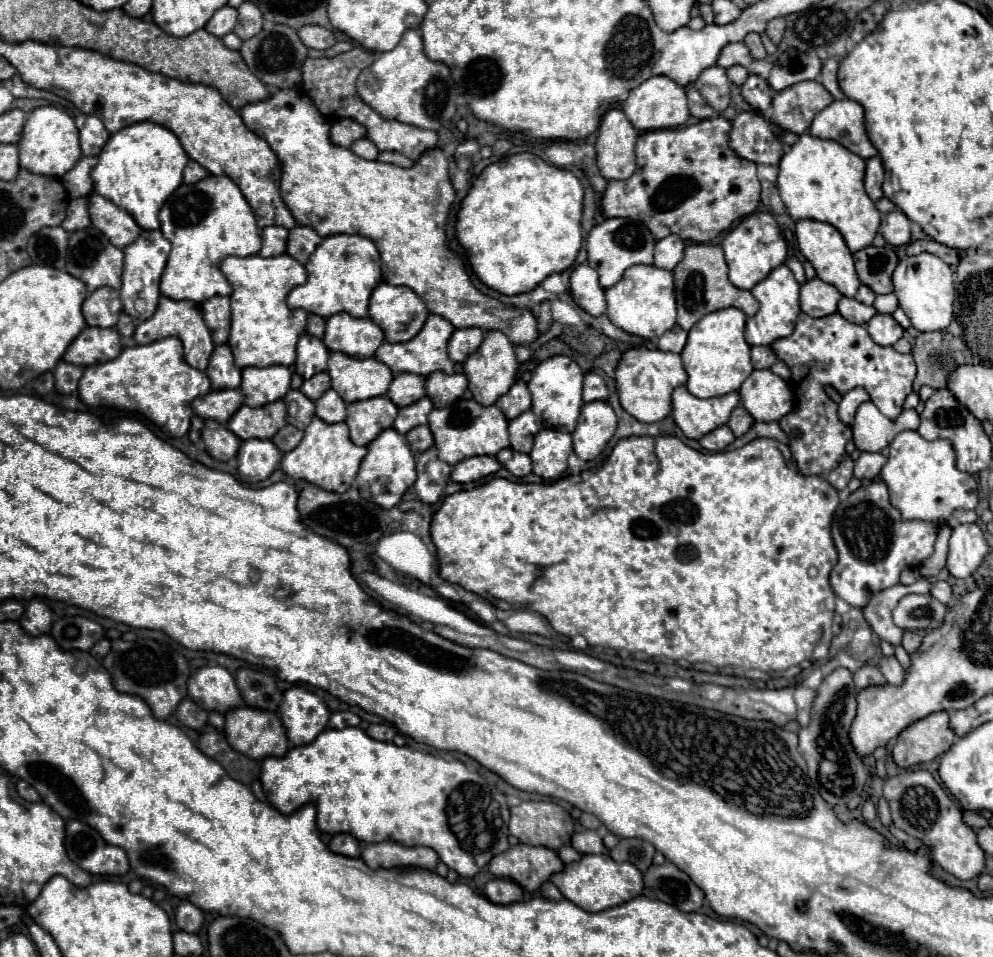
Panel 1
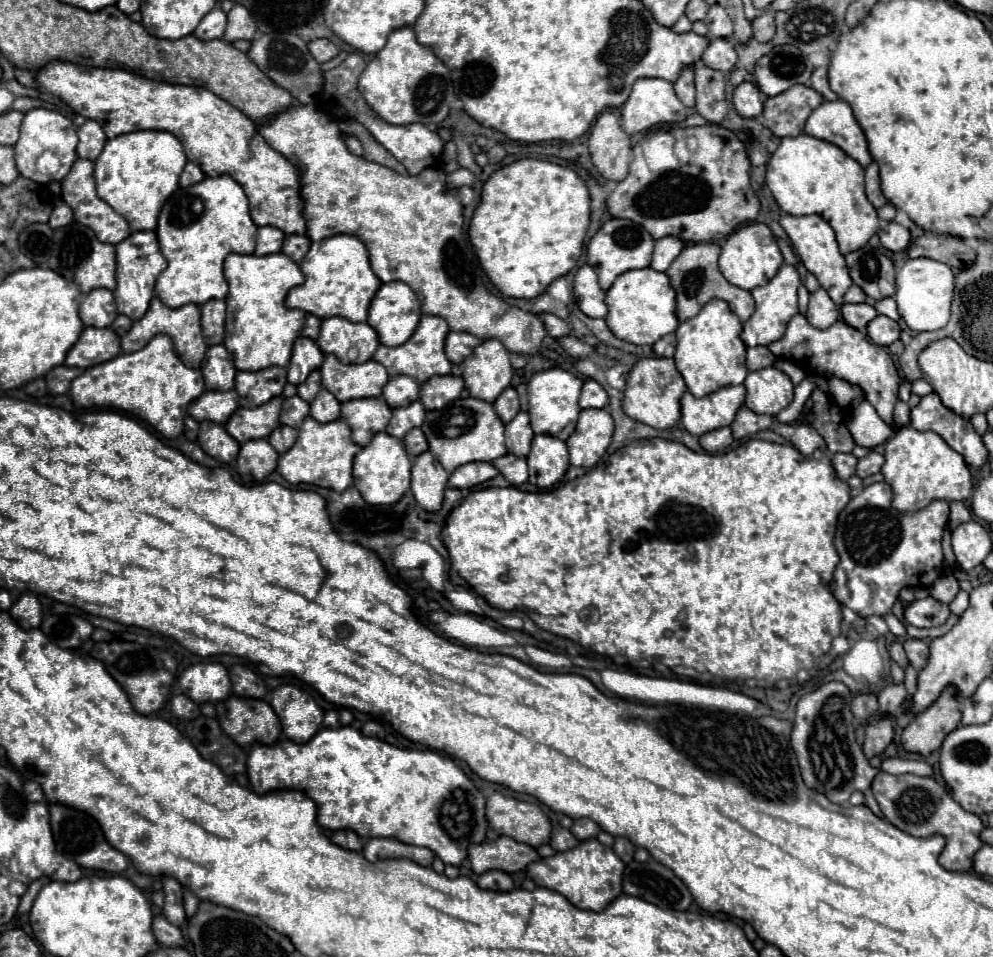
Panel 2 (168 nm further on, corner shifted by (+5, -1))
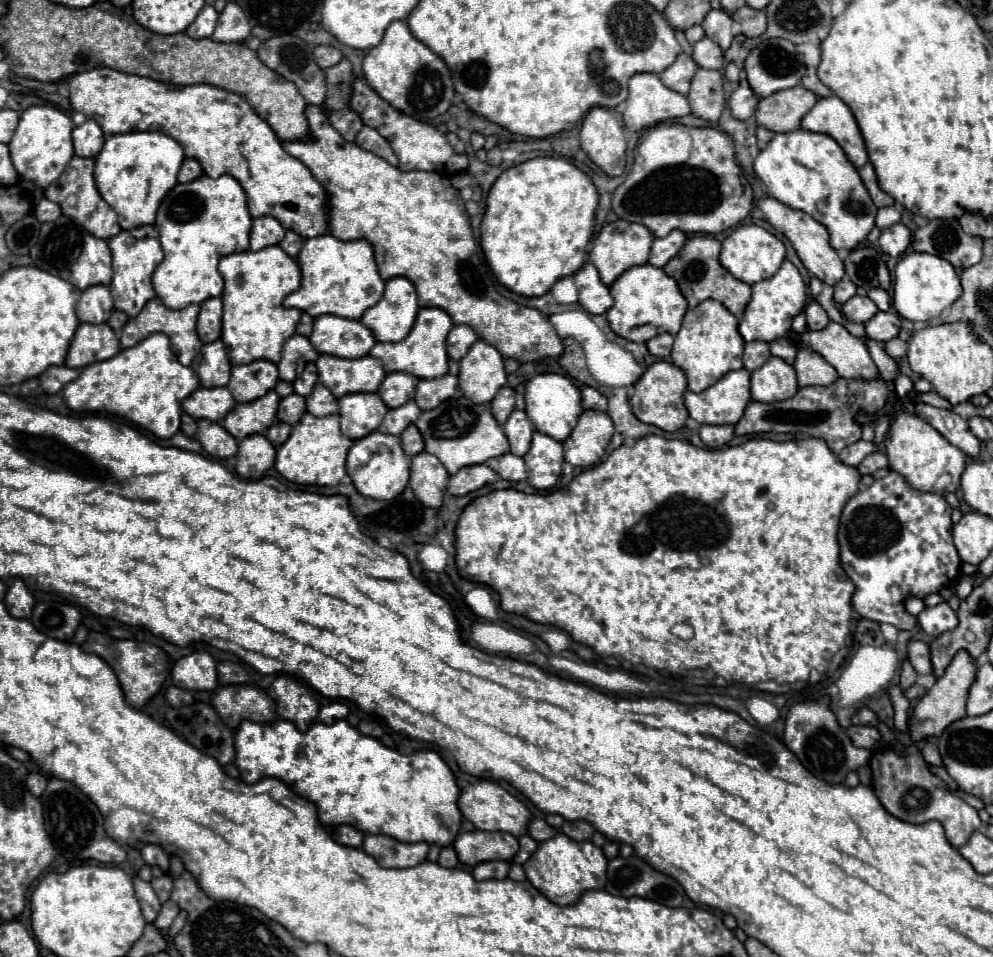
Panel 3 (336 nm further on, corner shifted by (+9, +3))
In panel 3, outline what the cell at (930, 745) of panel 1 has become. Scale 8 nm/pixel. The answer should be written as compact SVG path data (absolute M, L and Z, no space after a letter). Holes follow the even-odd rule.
M958 651L952 663L946 667L944 675L936 679L934 687L916 703L910 715L910 721L908 721L908 733L912 741L920 741L926 737L938 737L950 723L966 717L966 695L974 679L974 673L976 673L976 665L970 659L970 655L966 651Z

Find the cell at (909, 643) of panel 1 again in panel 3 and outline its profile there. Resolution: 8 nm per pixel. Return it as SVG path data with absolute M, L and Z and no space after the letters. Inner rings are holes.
M912 639L908 643L908 659L916 673L932 673L932 663L930 663L930 651L924 641Z

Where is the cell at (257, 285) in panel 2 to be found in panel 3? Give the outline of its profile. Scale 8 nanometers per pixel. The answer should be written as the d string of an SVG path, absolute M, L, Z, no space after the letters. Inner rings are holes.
M278 245L260 251L230 253L220 259L218 271L224 279L224 317L222 317L222 341L228 349L232 365L246 365L258 359L268 359L278 363L282 357L282 347L288 337L296 333L300 321L300 309L286 309L282 305L284 297L298 289L300 267L296 259L282 253Z

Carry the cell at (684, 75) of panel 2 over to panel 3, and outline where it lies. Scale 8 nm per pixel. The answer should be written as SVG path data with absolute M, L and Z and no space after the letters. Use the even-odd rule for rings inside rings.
M674 29L676 39L682 47L682 53L676 57L676 61L660 73L660 79L666 87L670 87L672 91L678 91L682 95L686 95L690 91L690 81L698 69L698 65L692 59L692 45L686 41L684 31L682 29Z

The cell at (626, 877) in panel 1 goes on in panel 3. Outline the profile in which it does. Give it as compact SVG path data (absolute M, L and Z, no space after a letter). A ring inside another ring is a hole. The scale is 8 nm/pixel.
M558 833L558 837L552 837L550 841L542 841L538 845L540 847L536 853L522 867L528 881L556 905L574 905L584 891L604 889L608 859L600 847L590 841L576 843L564 833Z

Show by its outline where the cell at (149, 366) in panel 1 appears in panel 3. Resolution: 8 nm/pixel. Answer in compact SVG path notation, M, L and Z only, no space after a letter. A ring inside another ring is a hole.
M152 333L138 345L122 349L118 355L92 363L82 369L78 379L63 389L63 399L74 411L106 411L142 428L160 439L172 437L180 429L182 401L200 387L192 367L178 363L170 349L170 339L164 333Z

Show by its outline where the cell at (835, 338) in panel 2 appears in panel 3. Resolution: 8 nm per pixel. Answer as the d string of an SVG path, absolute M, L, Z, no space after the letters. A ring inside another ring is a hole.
M830 321L830 323L828 323L824 329L820 329L820 331L810 331L810 329L806 329L804 333L794 333L794 331L790 331L788 337L790 337L794 343L808 345L814 353L822 355L822 357L838 371L838 375L844 377L844 379L864 379L864 381L872 381L872 379L876 379L876 377L880 375L878 369L876 369L876 363L872 361L872 357L870 357L870 353L868 353L868 349L866 349L866 343L864 343L862 339L850 335L850 333L844 329L844 325L840 325L840 323Z

